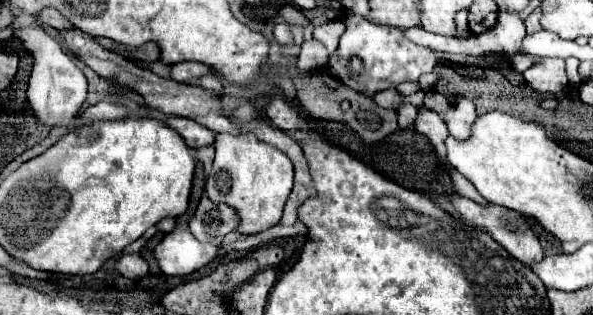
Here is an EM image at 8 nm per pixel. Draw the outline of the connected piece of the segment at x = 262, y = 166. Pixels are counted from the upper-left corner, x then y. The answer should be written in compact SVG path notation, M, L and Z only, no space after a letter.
M251 131L239 135L219 133L215 139L213 171L205 191L213 203L227 203L241 215L239 231L259 233L277 225L283 215L283 205L293 189L293 165L285 153L259 141Z

